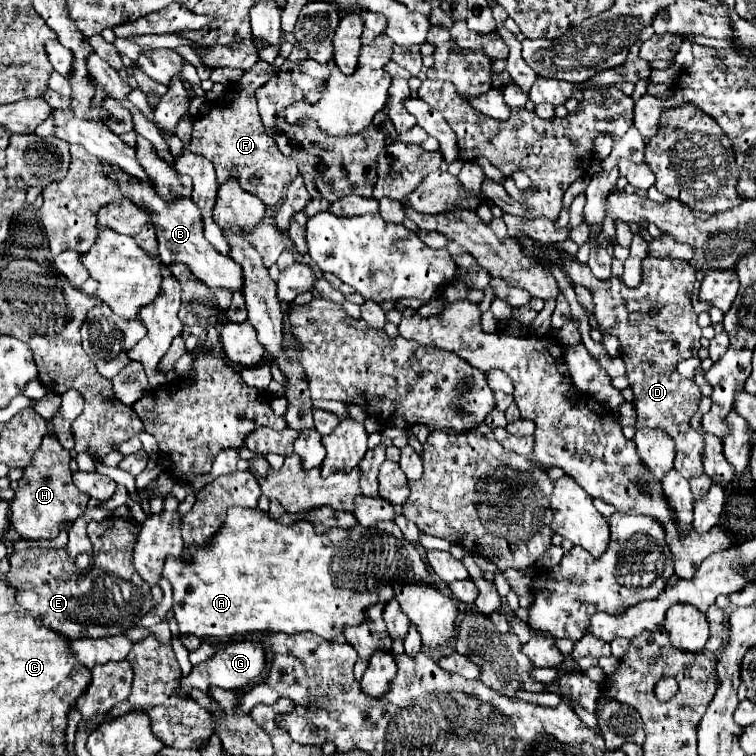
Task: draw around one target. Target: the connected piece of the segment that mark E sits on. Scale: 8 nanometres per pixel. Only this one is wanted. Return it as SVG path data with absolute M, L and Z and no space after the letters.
M109 515L101 523L89 521L87 525L87 535L93 543L95 549L95 575L89 573L85 577L77 577L77 569L71 563L69 557L61 555L61 549L51 549L51 551L41 551L41 549L25 549L25 551L13 551L9 555L11 569L5 575L7 583L17 589L15 597L17 603L29 611L33 617L41 619L45 627L55 629L69 639L81 639L81 637L91 637L91 639L101 639L101 637L111 637L111 635L121 635L129 627L137 625L137 621L153 607L151 603L151 587L137 575L133 569L133 547L135 539L139 535L141 525L133 519L123 519Z

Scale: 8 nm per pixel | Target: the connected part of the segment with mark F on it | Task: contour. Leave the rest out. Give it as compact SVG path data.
M259 59L251 71L245 71L243 79L233 87L233 91L225 99L211 103L209 113L195 119L191 143L189 143L191 153L197 153L213 163L219 183L225 183L231 175L237 175L241 187L245 191L249 191L251 195L257 195L269 207L279 203L285 187L299 175L295 161L291 157L283 155L279 151L275 139L271 135L267 135L267 131L261 123L261 117L257 113L257 99L253 93L257 87L261 87L269 79L277 77L279 71L281 71L281 67Z

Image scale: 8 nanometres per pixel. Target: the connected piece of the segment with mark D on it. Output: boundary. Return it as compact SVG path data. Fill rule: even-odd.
M519 231L515 235L515 239L521 243L523 251L529 253L535 261L539 261L543 267L551 267L551 265L559 265L563 269L563 273L571 279L571 283L577 287L587 287L593 293L593 303L595 303L595 319L597 319L597 327L601 329L601 333L609 333L613 337L619 339L621 343L621 359L625 361L627 373L625 377L629 379L629 387L633 391L633 405L637 409L637 423L635 429L661 429L663 433L667 433L669 437L673 437L675 441L675 471L679 471L689 483L691 483L691 491L695 499L701 499L707 495L709 487L713 485L713 479L709 475L705 475L703 471L703 463L701 463L701 439L695 431L691 431L689 421L697 411L697 403L701 399L701 391L695 387L695 383L691 379L681 377L675 371L675 365L683 359L695 357L701 343L701 329L697 325L697 315L691 307L689 301L689 293L693 291L695 285L695 271L689 267L687 261L679 261L679 259L657 259L657 257L645 257L641 263L641 283L639 287L631 289L623 283L621 277L611 275L609 279L597 279L593 277L591 269L585 263L579 263L571 253L567 251L559 251L553 245L555 243L541 243L537 239L533 239L531 235L527 235L525 231ZM649 309L657 309L655 315L651 315Z

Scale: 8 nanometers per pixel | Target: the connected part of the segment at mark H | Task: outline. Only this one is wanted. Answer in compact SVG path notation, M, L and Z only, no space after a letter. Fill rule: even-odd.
M45 435L43 443L37 447L33 453L31 465L23 469L23 477L19 479L19 491L15 493L15 499L11 501L13 507L13 527L17 533L21 533L23 539L53 539L59 533L61 521L69 519L75 521L87 507L87 495L83 495L71 481L71 471L69 471L69 451L61 447L55 435Z

